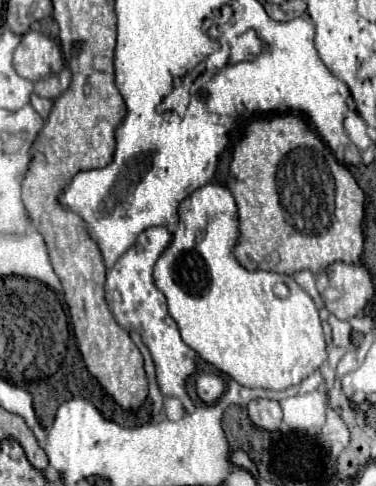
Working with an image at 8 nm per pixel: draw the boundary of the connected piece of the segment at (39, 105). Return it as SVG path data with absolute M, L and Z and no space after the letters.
M33 94L33 96L31 96L31 106L33 106L33 110L45 120L45 118L49 116L49 110L51 110L51 100Z

